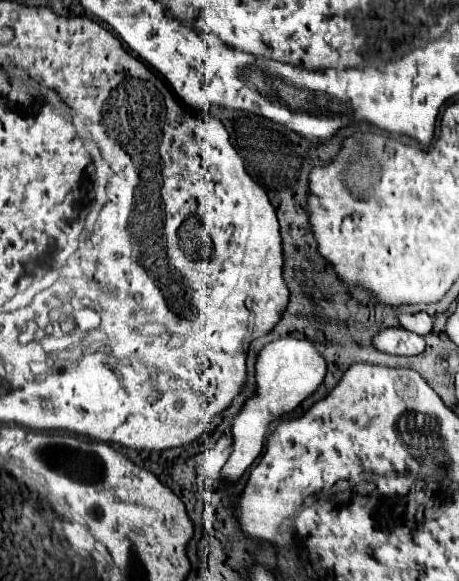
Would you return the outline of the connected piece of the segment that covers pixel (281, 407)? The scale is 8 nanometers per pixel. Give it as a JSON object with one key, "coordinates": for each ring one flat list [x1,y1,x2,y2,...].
{"coordinates":[[279,339,259,353,255,363,255,393,245,399,239,415,233,419,231,435,233,435,233,453,219,473,219,485,231,487,241,479,241,475,253,465,265,445,265,437,269,425,279,417,295,411,321,383,325,377,325,359,319,355,313,343,299,339]]}

